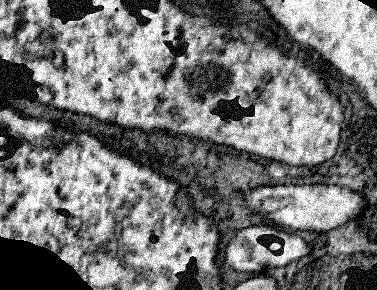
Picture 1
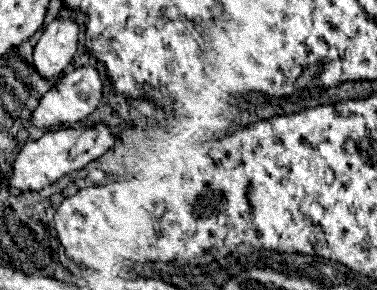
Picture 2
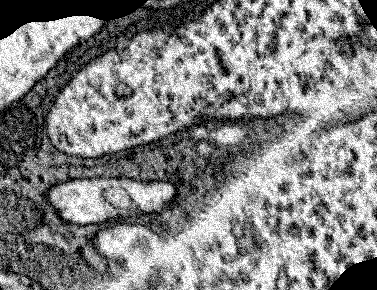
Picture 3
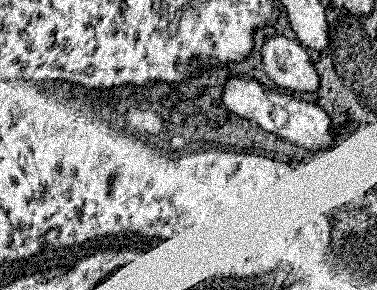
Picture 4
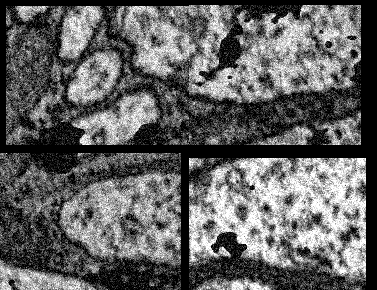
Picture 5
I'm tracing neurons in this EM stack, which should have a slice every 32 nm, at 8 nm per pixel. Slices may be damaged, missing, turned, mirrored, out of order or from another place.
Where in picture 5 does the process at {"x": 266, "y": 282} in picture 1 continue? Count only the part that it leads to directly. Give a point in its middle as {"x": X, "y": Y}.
{"x": 76, "y": 30}

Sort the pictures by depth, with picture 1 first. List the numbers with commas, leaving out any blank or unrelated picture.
1, 2, 3, 4, 5

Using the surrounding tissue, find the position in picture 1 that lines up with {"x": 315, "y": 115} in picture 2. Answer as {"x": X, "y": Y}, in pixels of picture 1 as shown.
{"x": 72, "y": 104}

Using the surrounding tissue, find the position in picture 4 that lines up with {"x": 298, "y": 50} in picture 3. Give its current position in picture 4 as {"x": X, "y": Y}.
{"x": 36, "y": 152}

